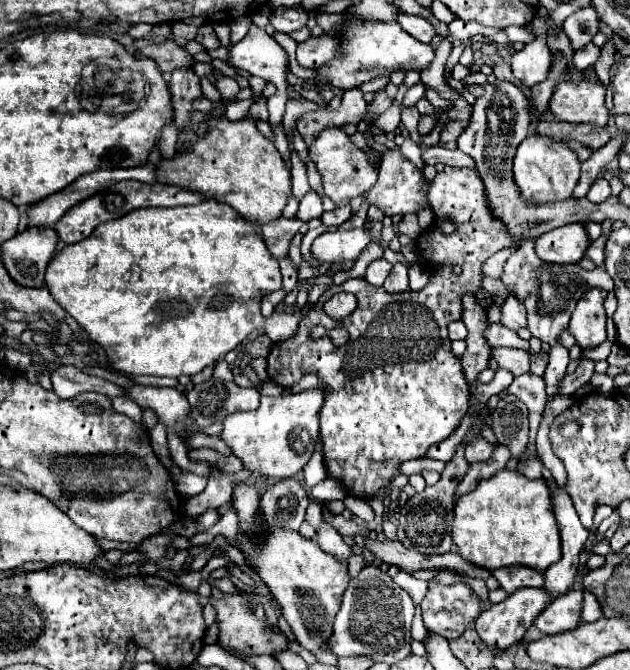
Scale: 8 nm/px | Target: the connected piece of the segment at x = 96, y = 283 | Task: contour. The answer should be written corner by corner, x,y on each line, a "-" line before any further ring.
204,200
196,206
178,206
178,208
138,208
118,220
104,222
94,230
94,234
78,244
66,246
48,262
48,290
52,298
88,332
88,336
98,342
110,360
110,366
124,374
152,374
152,376
182,376
198,374
204,366
220,360
230,350
234,350
242,340
252,338
254,334
264,332
264,316
260,312
262,296
282,288
282,274
278,262
270,256
258,228
246,218
242,218
232,206
226,206
218,200

